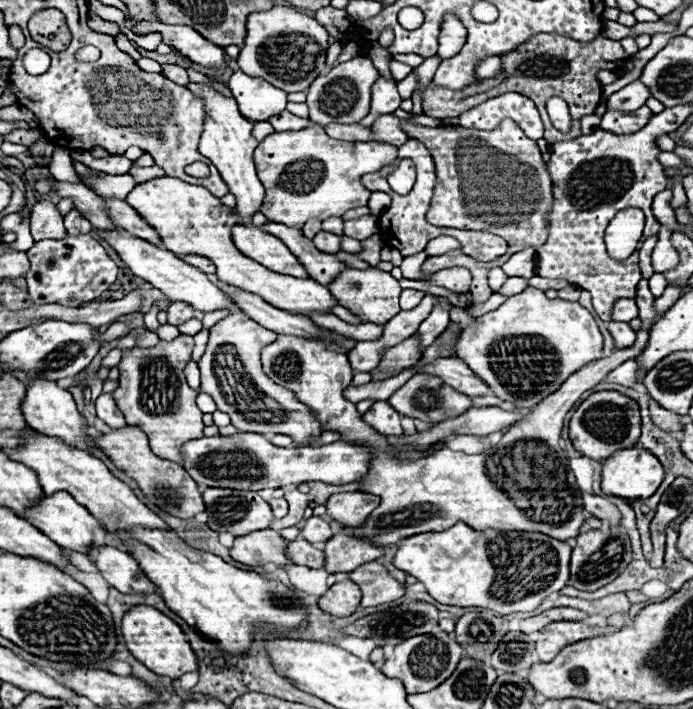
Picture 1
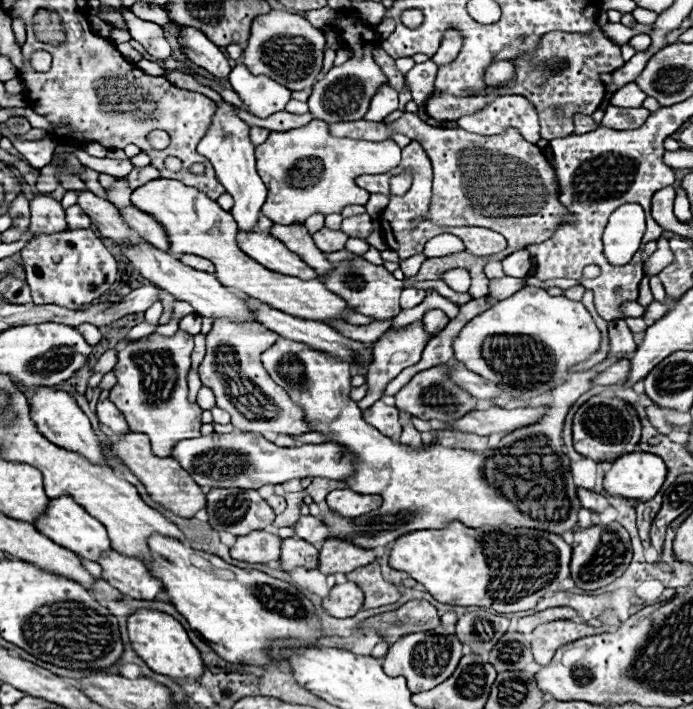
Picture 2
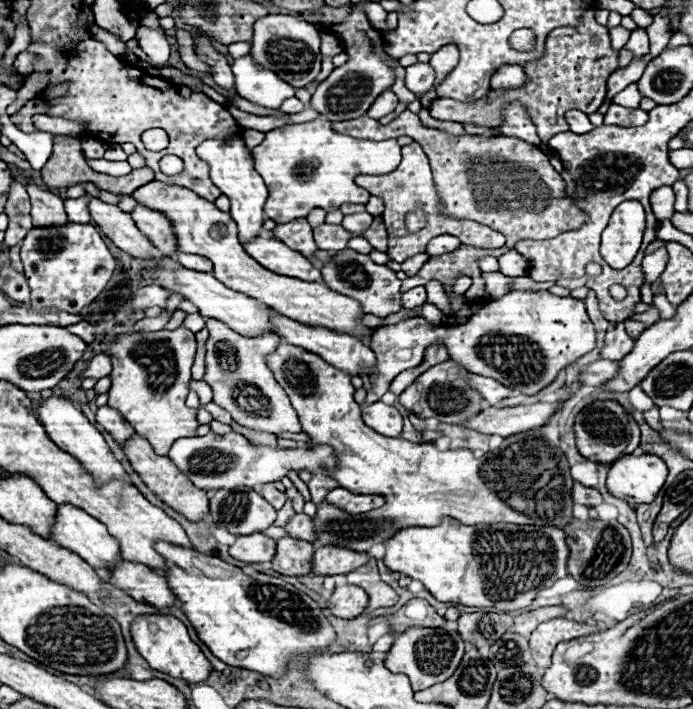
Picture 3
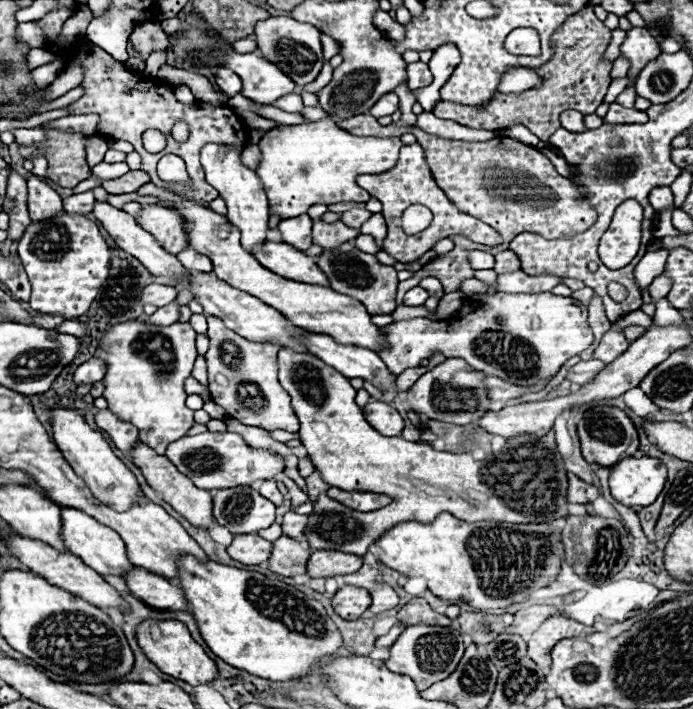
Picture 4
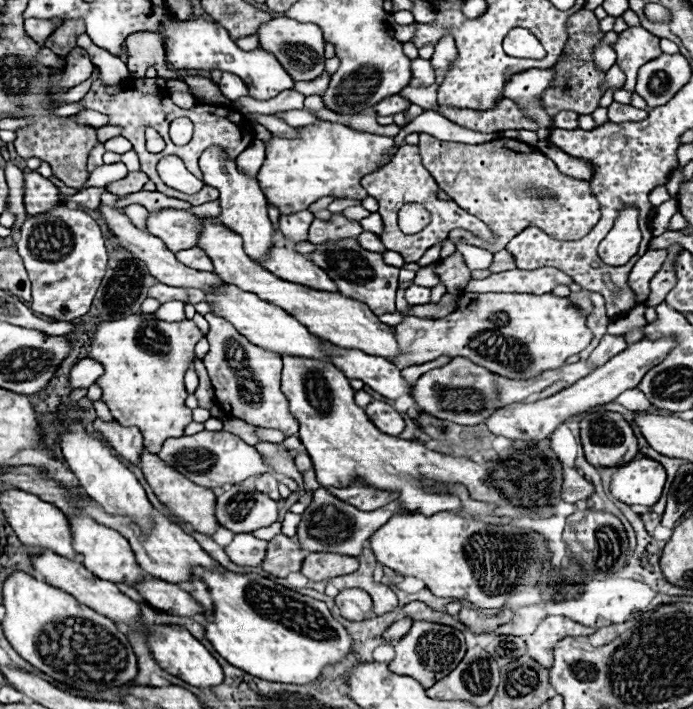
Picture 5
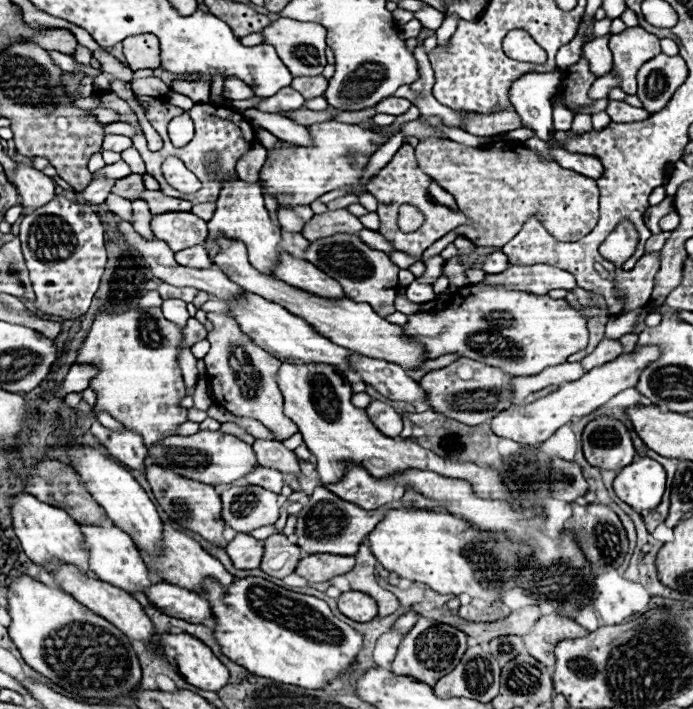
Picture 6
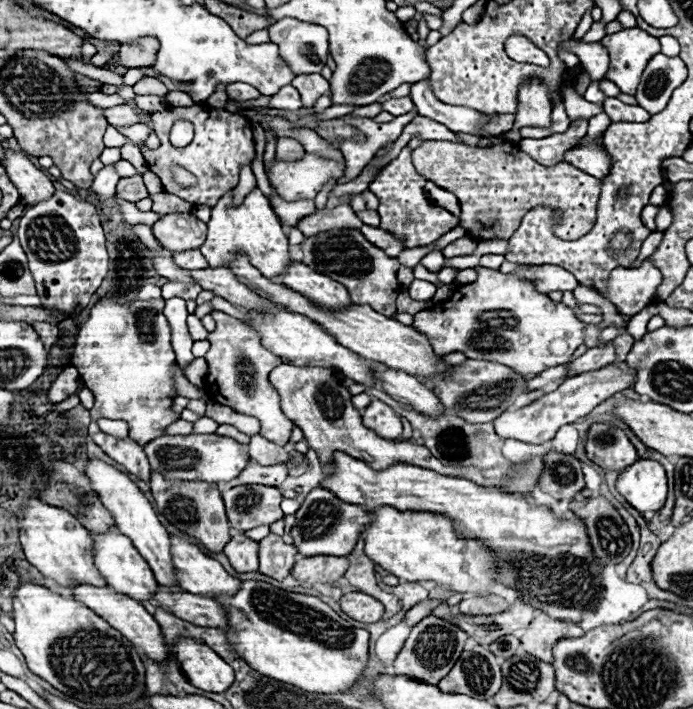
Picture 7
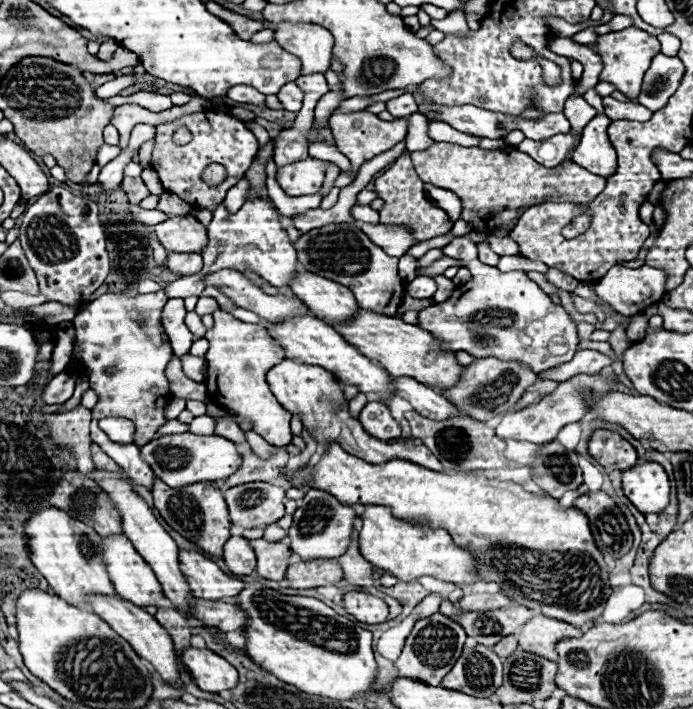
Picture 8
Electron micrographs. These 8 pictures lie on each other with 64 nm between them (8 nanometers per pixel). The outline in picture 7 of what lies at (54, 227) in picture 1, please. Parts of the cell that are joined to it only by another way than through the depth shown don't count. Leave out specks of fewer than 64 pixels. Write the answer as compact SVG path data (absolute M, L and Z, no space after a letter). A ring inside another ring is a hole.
M4 148L2 164L10 174L10 180L18 186L20 198L26 206L32 206L34 202L42 202L54 192L50 178L38 166L34 166L24 152Z

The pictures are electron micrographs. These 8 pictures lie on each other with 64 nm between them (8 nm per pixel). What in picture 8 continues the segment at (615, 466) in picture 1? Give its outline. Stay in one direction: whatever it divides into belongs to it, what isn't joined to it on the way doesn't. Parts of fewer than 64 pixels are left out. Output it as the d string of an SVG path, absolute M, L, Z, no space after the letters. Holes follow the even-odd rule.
M656 462L634 466L622 474L622 490L644 514L660 514L670 502L670 484L664 468Z

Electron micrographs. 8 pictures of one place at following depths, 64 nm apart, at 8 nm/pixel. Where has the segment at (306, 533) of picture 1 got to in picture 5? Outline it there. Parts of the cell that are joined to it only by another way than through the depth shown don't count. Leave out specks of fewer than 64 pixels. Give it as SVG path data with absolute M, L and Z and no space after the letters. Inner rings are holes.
M288 512L288 514L284 516L284 522L282 522L282 534L286 534L286 536L296 536L298 520L300 520L300 514Z

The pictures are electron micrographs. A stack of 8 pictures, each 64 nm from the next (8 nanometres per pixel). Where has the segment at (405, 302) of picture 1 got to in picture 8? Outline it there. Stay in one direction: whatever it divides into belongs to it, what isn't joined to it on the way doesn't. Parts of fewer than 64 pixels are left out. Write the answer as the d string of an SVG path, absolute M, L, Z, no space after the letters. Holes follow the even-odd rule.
M416 276L408 286L406 286L406 292L412 296L412 298L432 298L434 292L436 292L436 282L434 278L430 276Z

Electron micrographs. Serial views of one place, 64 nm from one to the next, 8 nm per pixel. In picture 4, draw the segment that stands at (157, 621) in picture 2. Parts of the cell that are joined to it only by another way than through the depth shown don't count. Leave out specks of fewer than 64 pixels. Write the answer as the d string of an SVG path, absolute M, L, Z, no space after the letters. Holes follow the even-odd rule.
M146 620L136 628L136 636L138 636L138 644L142 646L144 654L164 672L170 674L174 678L180 678L192 686L200 686L200 684L208 684L218 676L218 666L216 662L204 652L204 648L190 636L186 624L178 622L178 620Z

